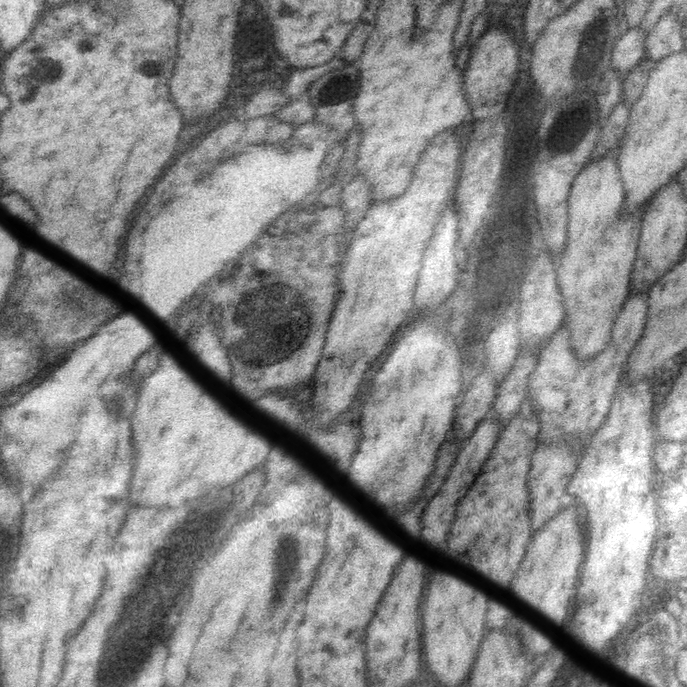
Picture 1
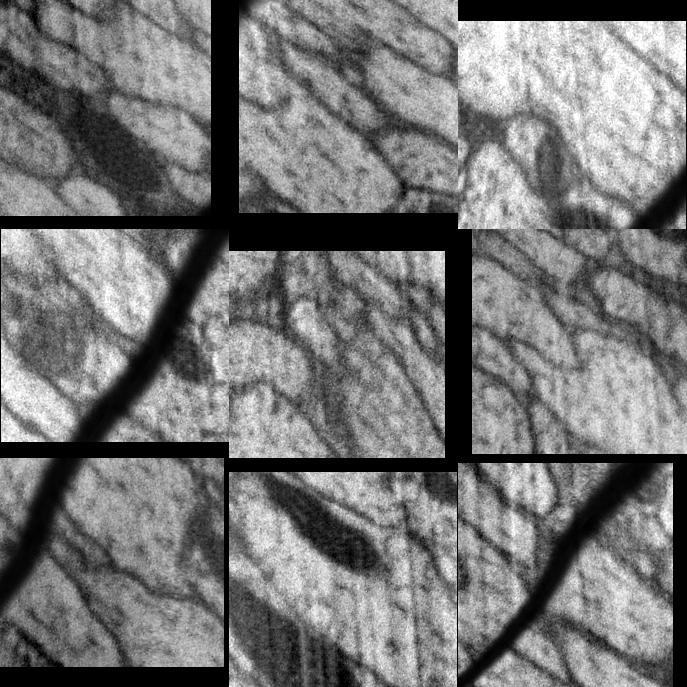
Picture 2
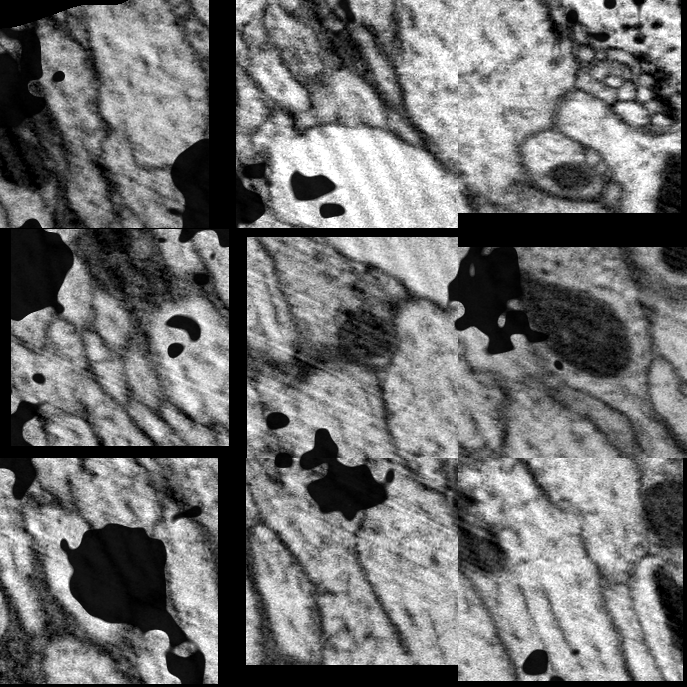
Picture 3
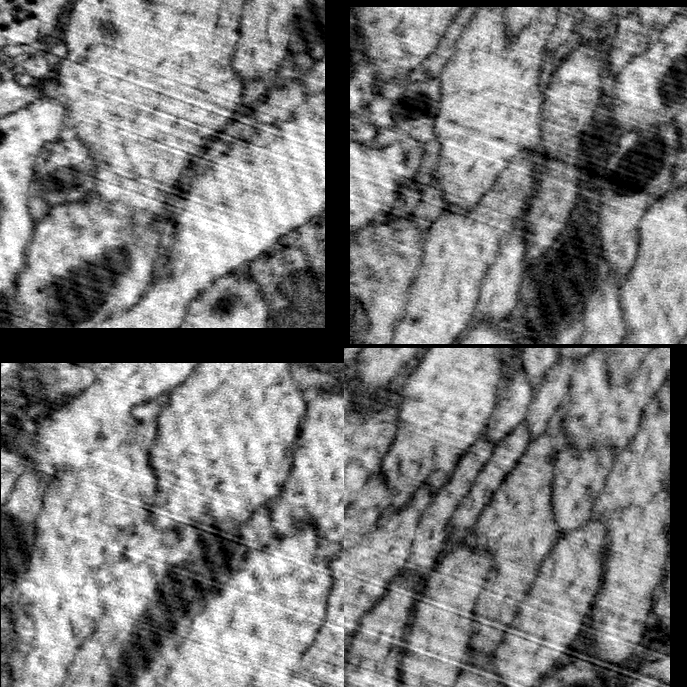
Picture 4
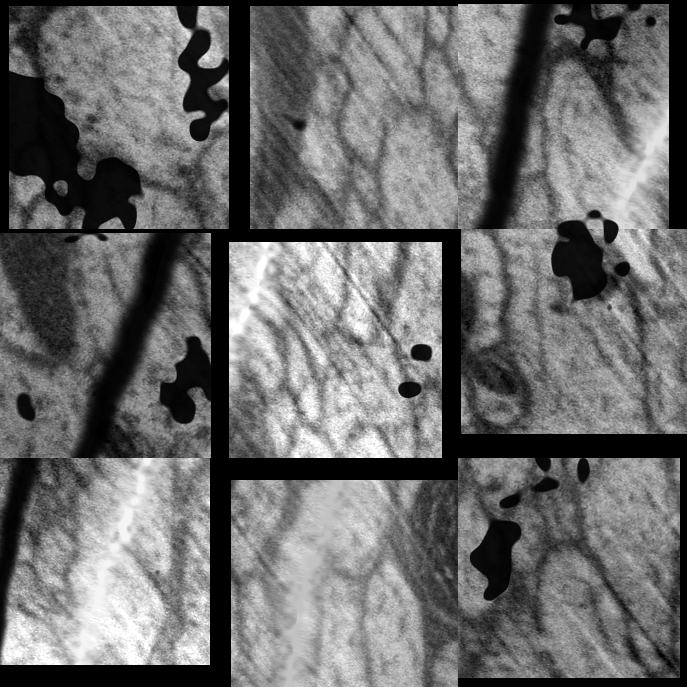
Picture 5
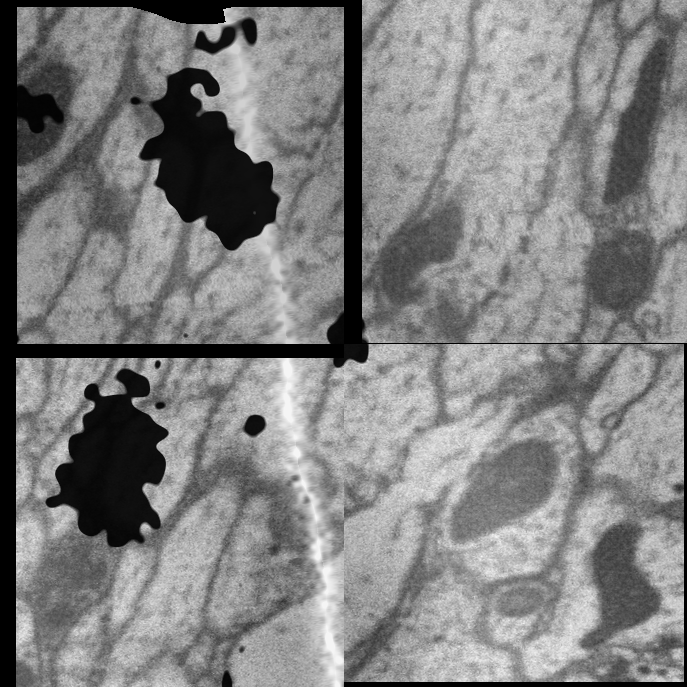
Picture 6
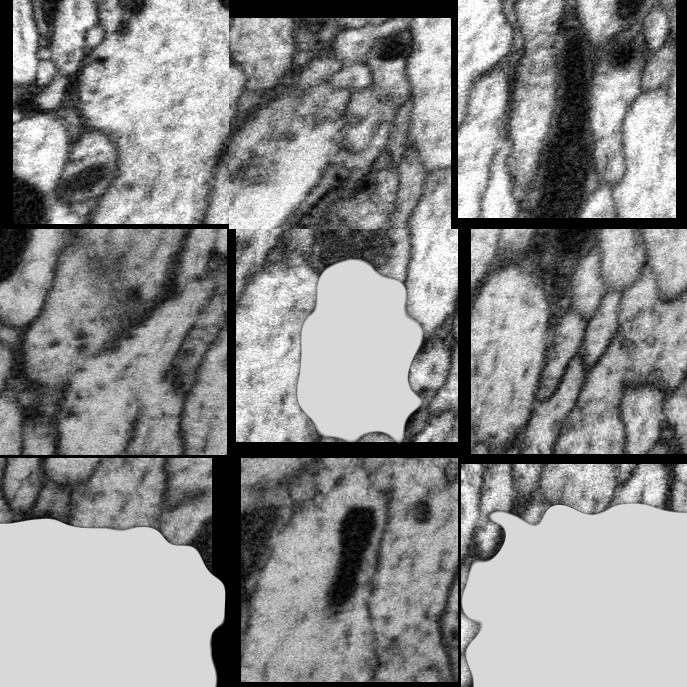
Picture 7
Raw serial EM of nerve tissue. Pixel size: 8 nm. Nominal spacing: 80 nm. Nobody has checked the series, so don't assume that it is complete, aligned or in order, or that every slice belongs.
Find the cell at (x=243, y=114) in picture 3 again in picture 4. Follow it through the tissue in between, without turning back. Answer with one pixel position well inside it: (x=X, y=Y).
(x=415, y=113)

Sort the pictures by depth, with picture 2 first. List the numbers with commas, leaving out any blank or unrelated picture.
2, 5, 7, 1, 4, 6, 3

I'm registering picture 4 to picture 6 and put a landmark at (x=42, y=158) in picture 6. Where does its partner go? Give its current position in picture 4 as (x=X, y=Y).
(x=561, y=680)

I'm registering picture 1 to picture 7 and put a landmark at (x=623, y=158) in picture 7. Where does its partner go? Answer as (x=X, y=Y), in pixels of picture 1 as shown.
(x=563, y=244)

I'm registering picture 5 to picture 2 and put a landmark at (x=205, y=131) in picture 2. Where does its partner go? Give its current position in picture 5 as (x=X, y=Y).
(x=333, y=427)

